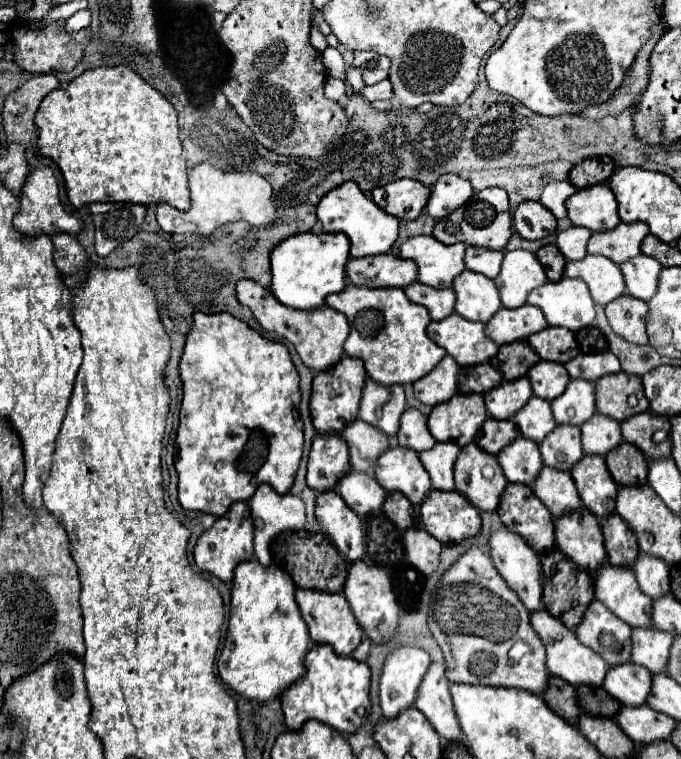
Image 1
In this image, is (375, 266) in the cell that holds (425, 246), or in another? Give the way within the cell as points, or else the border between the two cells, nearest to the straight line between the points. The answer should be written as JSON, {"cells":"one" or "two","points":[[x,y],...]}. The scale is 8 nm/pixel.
{"cells":"two","points":[[400,256],[402,259],[409,259],[416,263],[417,280]]}

